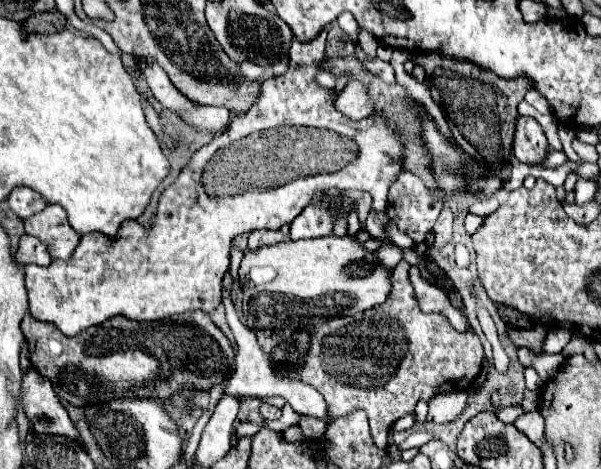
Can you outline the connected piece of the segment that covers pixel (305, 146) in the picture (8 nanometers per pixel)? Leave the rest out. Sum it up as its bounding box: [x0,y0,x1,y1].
[24,29,402,337]

